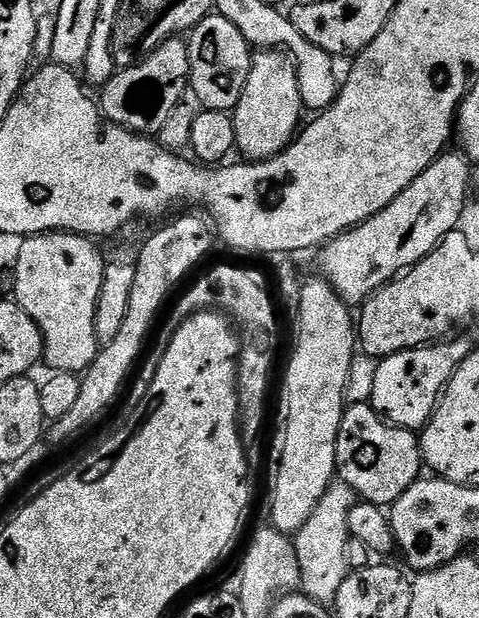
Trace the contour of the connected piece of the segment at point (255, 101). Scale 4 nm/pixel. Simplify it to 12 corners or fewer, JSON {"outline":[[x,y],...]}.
{"outline":[[264,49],[232,110],[247,162],[289,147],[303,124],[294,58]]}

